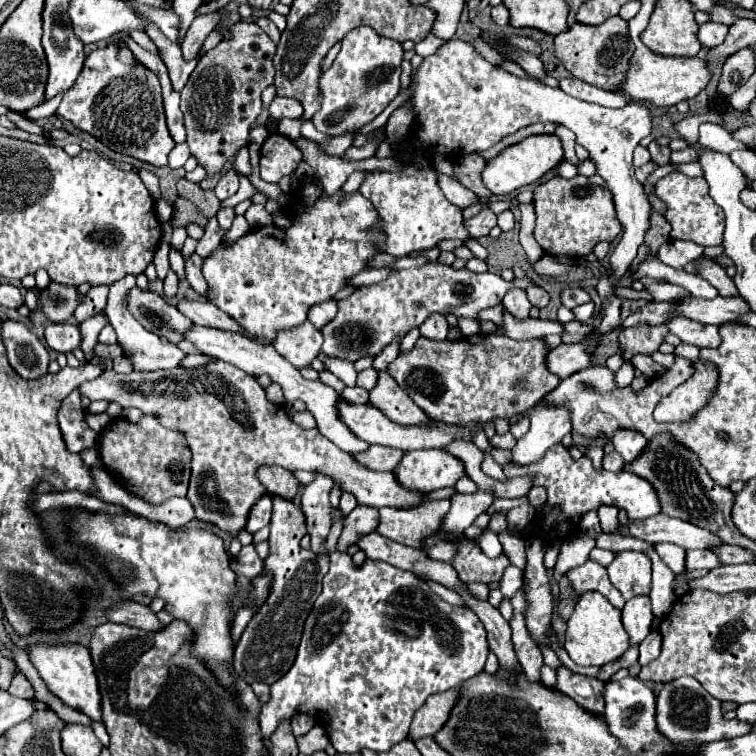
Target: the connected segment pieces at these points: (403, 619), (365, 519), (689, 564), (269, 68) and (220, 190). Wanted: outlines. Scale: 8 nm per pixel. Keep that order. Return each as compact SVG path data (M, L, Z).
M335 551L331 553L329 573L323 579L323 591L305 621L295 663L271 685L271 699L261 705L261 735L269 739L283 721L297 713L307 713L325 727L337 753L359 753L361 749L389 751L407 739L411 717L425 699L433 693L455 689L465 679L477 675L485 665L487 651L487 633L471 609L441 601L423 579L409 571L373 559L355 565L349 553Z
M357 505L347 517L345 517L345 527L339 537L337 549L347 551L351 543L357 543L359 535L375 531L379 525L379 509L367 507L367 505Z
M687 551L687 557L685 557L685 569L687 571L695 571L695 569L715 569L719 567L719 559L711 553L711 551Z
M239 21L229 27L229 33L229 39L223 39L203 55L181 91L187 145L209 175L221 171L241 147L249 145L249 129L261 113L261 93L275 77L273 57L277 43L271 41L259 25Z
M229 169L227 173L221 175L221 179L219 179L217 187L215 187L215 195L223 201L223 199L231 197L233 193L237 193L237 189L239 189L239 179L237 179L237 175Z

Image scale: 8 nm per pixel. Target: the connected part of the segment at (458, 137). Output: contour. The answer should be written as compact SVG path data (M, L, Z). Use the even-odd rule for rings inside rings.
M459 39L447 41L435 55L423 59L411 99L415 105L415 125L411 135L399 143L395 154L403 169L395 173L373 171L359 189L383 219L383 229L387 231L385 253L405 257L413 251L431 249L441 239L467 237L462 210L451 204L437 185L437 171L433 167L435 153L447 157L475 153L489 149L521 127L549 121L565 125L577 135L577 143L591 153L597 175L603 177L607 189L613 193L617 219L625 227L625 233L609 257L611 273L613 279L619 279L629 271L649 227L649 203L643 185L635 179L635 167L631 163L635 147L651 133L651 115L645 105L629 103L623 109L609 109L575 99L561 89L493 67L469 43Z

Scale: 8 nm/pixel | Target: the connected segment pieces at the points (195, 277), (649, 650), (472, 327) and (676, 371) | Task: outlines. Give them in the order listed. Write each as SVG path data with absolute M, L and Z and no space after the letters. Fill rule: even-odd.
M193 253L185 259L185 275L187 275L187 281L189 285L199 293L199 295L207 295L207 285L205 285L205 277L201 273L201 265L203 265L203 259Z
M651 631L649 637L639 645L639 663L647 665L657 659L661 653L661 635L659 631Z
M460 318L459 321L460 330L465 337L471 337L472 335L479 334L480 324L477 320L471 320L467 318Z
M675 357L673 367L667 369L667 373L651 379L641 391L635 391L631 385L627 387L619 387L617 381L615 381L615 373L607 367L607 365L595 365L595 367L589 367L589 369L583 369L583 371L577 371L573 375L569 375L567 379L563 379L557 389L553 389L551 393L547 393L547 397L541 399L541 405L555 405L555 407L565 407L569 411L569 419L571 419L571 433L575 435L581 435L581 437L587 437L587 439L611 439L613 433L617 429L637 429L637 433L645 435L645 439L653 439L657 435L657 423L653 421L653 409L655 405L661 401L661 397L669 395L673 389L684 383L694 373L694 367L690 366L692 372L685 373L685 361L689 359L682 359Z

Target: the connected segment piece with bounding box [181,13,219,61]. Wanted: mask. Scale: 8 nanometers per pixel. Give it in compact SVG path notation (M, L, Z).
M207 13L207 15L199 15L191 23L191 27L187 29L187 35L185 35L183 43L181 43L183 59L189 61L189 59L195 59L197 57L197 53L199 53L203 41L205 41L205 37L215 29L217 21L219 21L219 15L217 13Z

